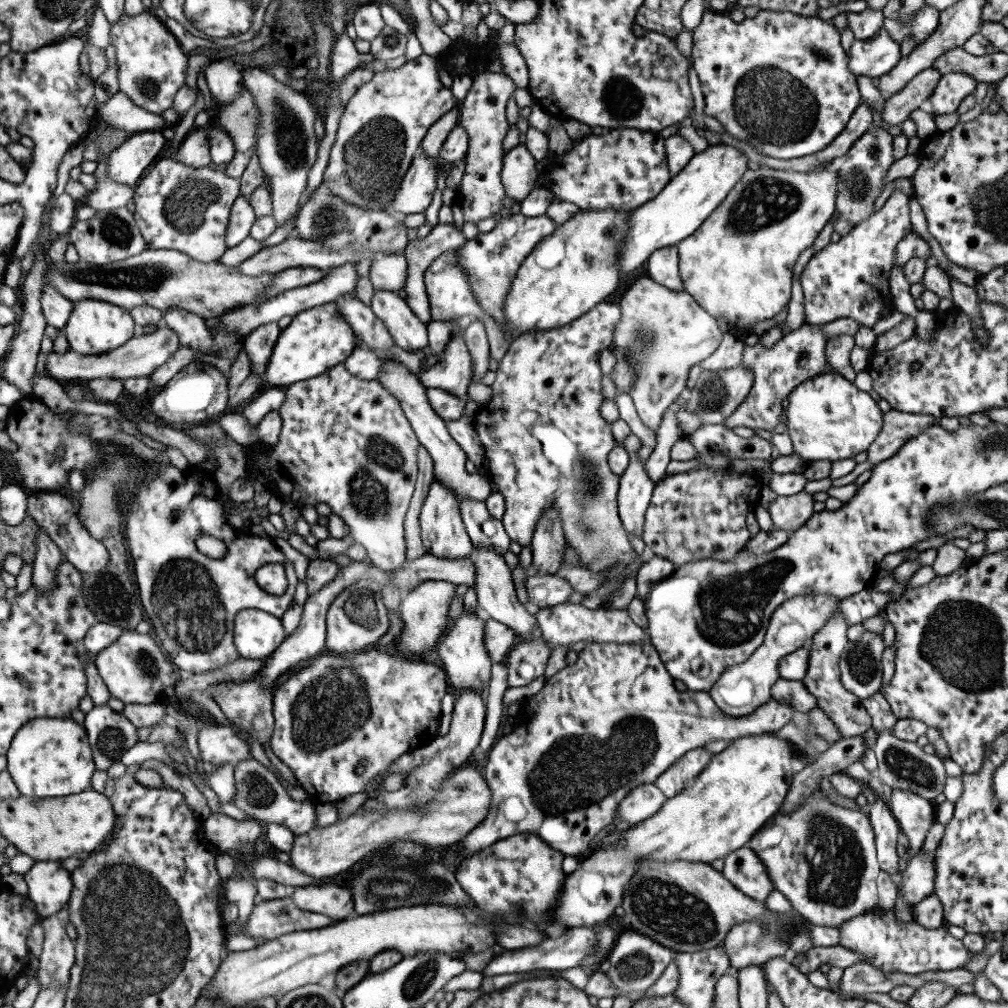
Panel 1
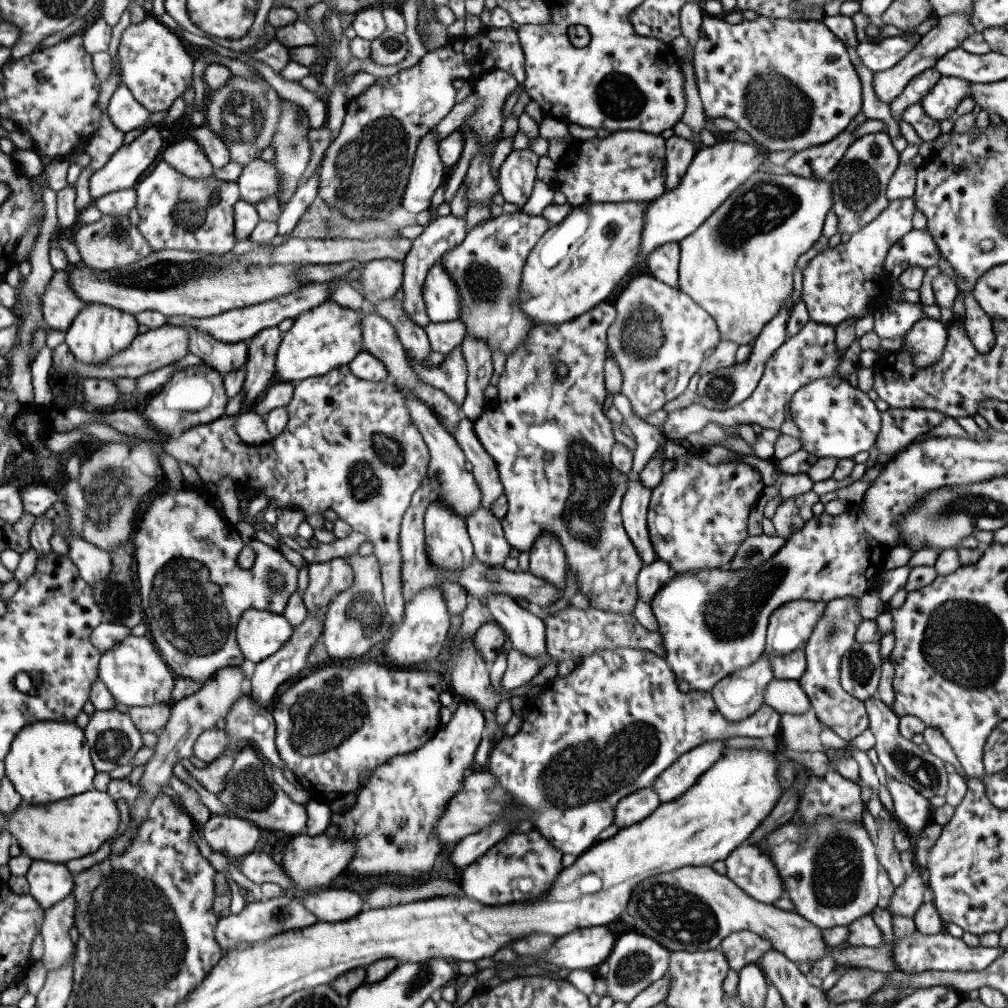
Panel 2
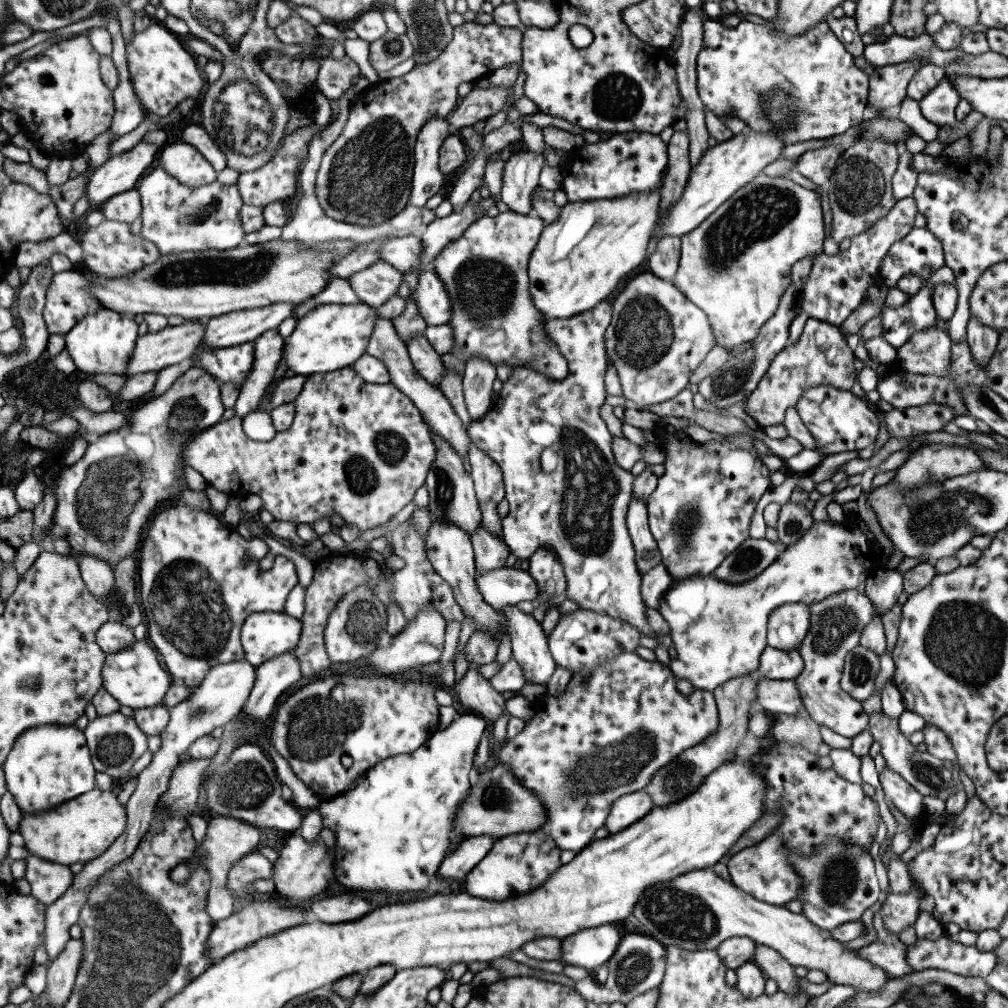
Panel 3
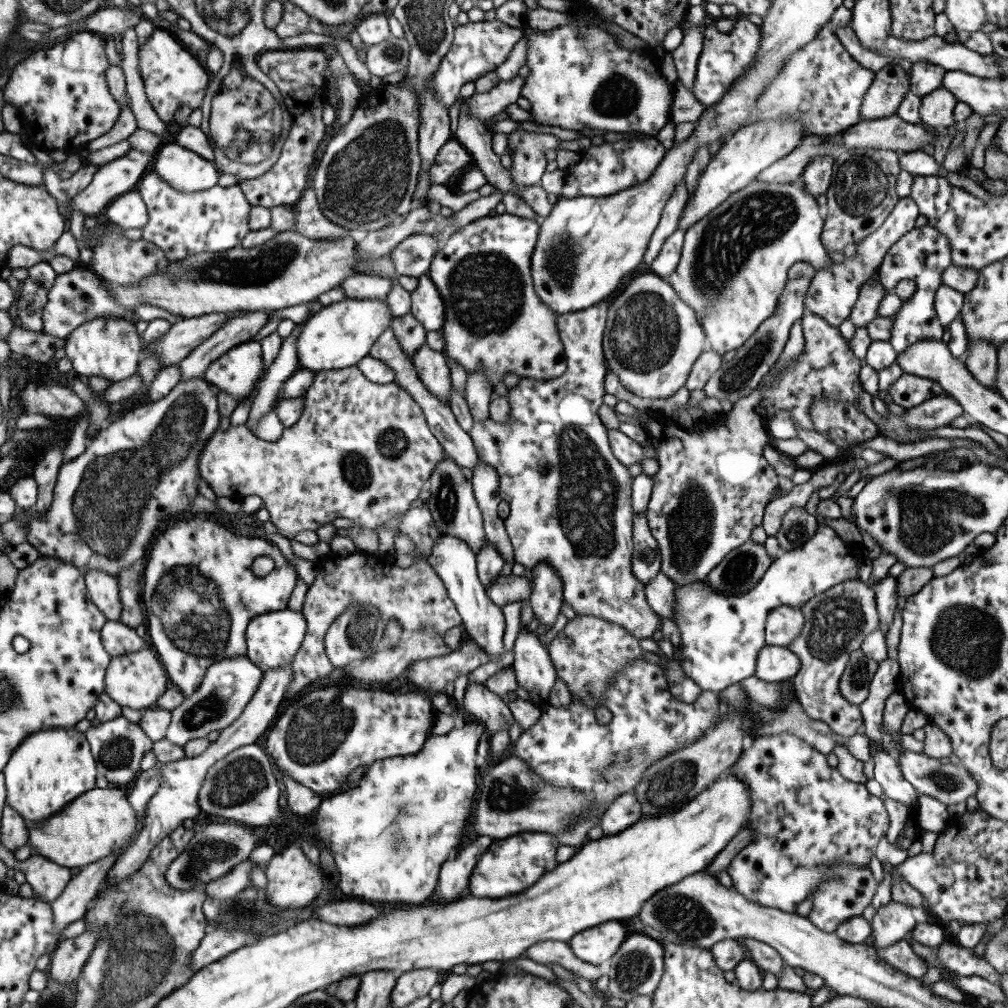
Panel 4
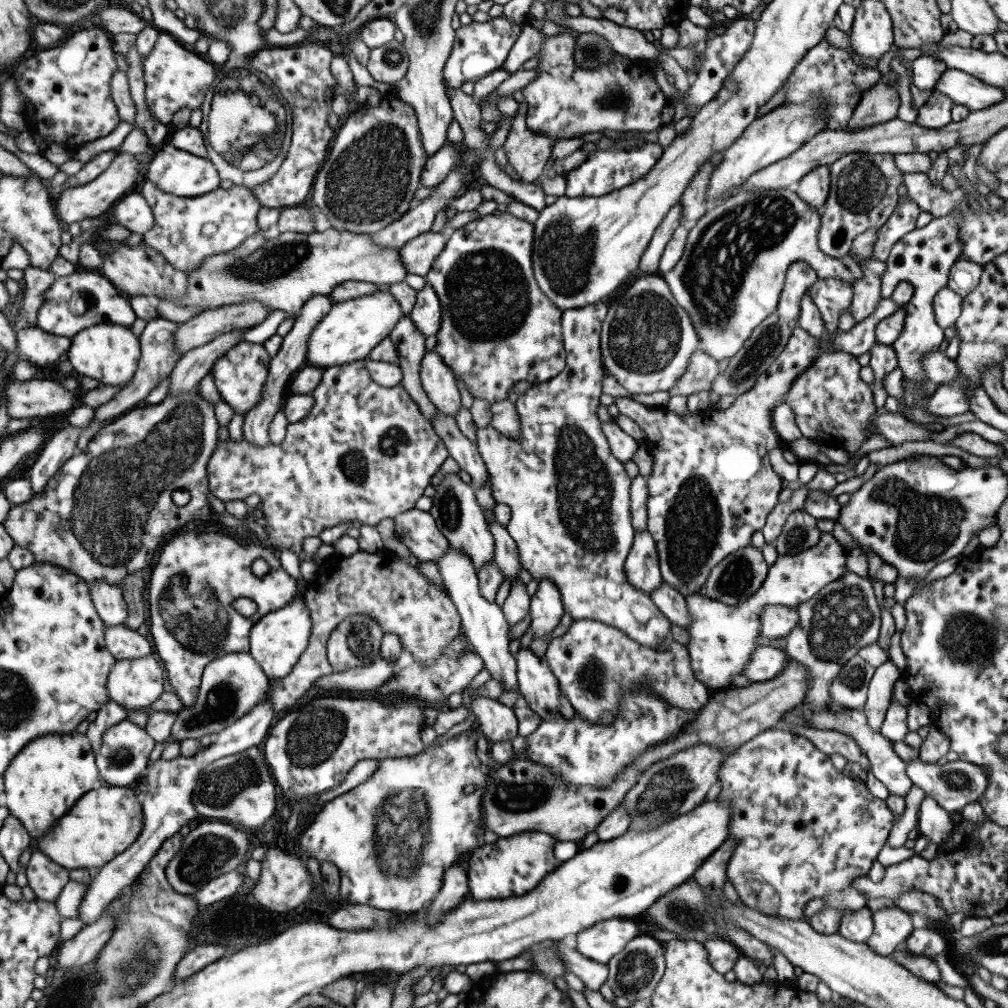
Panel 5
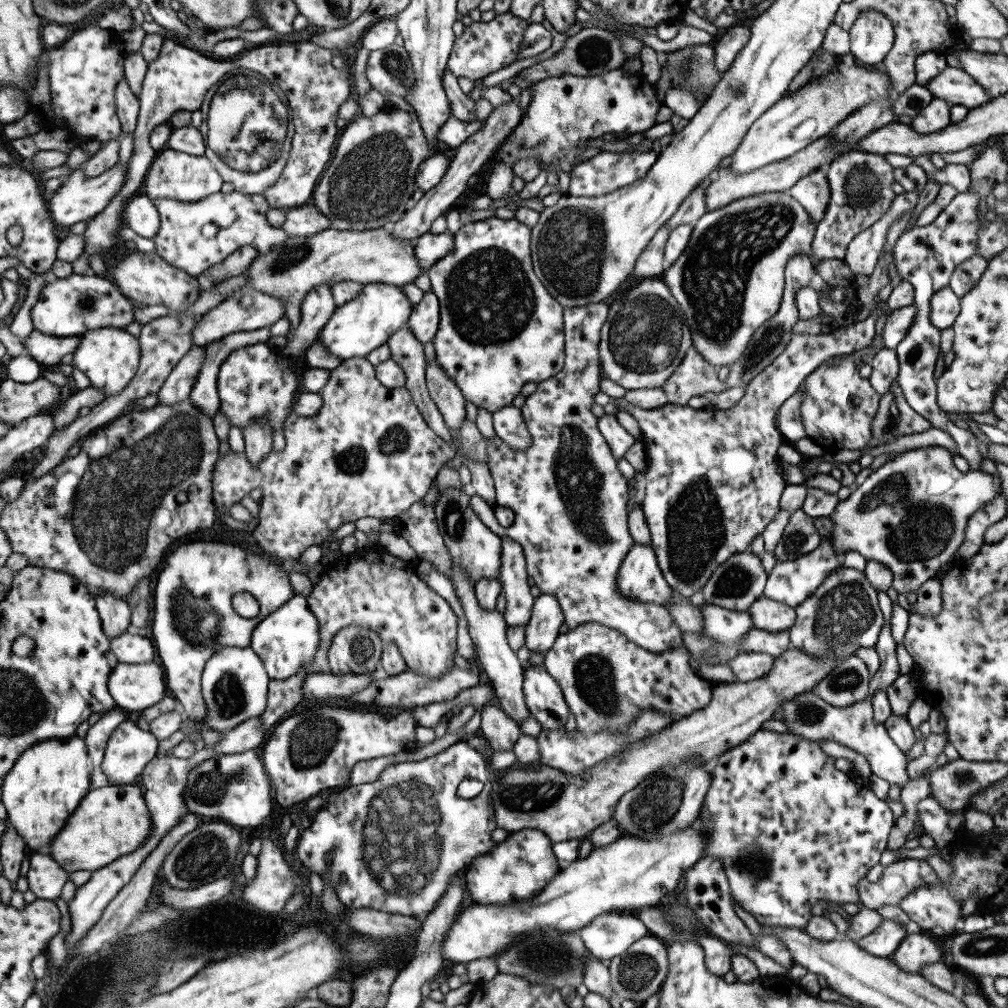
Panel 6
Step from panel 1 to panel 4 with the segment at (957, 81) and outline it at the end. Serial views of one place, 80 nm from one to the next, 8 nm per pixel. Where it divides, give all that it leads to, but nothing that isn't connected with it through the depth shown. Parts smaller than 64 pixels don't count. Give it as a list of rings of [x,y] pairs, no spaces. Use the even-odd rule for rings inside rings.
[[[940,86],[935,90],[924,94],[920,98],[918,108],[919,119],[927,126],[933,126],[937,129],[954,126],[959,130],[955,136],[950,139],[946,149],[951,150],[962,143],[964,136],[964,126],[962,123],[953,121],[953,107],[957,104],[956,98]]]

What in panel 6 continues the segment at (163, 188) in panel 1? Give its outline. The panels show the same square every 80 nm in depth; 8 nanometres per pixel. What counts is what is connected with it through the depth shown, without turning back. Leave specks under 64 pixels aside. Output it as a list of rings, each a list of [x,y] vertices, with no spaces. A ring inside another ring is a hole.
[[[234,190],[228,194],[215,192],[195,202],[179,202],[173,198],[158,198],[151,202],[155,205],[160,220],[158,231],[151,238],[155,244],[154,252],[171,266],[196,278],[205,269],[220,263],[239,246],[254,246],[256,252],[268,252],[274,246],[283,244],[288,237],[280,228],[268,224],[266,212],[270,206],[263,195],[241,194]]]

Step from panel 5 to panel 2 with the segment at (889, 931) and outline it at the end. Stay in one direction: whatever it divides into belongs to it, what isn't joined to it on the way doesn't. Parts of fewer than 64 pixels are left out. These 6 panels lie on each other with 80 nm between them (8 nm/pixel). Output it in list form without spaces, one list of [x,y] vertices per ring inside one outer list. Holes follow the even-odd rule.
[[[914,860],[912,863],[912,872],[905,877],[903,884],[895,888],[890,896],[890,902],[886,907],[890,915],[900,914],[912,917],[923,902],[923,892],[928,887],[924,869],[917,866]]]

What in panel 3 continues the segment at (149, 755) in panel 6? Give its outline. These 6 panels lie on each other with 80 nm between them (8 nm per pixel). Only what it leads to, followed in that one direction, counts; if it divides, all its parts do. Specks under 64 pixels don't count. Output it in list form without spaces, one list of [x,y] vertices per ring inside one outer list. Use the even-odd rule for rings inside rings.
[[[114,712],[107,716],[98,715],[95,720],[90,721],[84,733],[88,738],[88,745],[92,751],[92,759],[96,769],[98,772],[109,774],[116,782],[123,782],[128,778],[137,758],[147,750],[146,734],[137,726],[137,721],[133,716],[125,716],[121,712]]]

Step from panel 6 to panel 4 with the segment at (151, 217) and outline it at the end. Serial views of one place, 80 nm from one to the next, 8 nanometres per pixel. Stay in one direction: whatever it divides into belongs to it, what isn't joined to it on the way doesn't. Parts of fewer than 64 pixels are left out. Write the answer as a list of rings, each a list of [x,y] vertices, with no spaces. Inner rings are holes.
[[[136,190],[115,199],[108,206],[106,212],[110,222],[117,224],[124,230],[142,229],[148,219],[145,203]]]

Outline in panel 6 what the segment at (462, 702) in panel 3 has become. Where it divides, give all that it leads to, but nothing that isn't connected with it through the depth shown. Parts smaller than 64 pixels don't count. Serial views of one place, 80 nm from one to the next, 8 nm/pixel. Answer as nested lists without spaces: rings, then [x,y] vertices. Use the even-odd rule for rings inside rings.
[[[479,706],[480,725],[476,735],[484,737],[491,751],[512,750],[520,737],[518,724],[497,706]]]

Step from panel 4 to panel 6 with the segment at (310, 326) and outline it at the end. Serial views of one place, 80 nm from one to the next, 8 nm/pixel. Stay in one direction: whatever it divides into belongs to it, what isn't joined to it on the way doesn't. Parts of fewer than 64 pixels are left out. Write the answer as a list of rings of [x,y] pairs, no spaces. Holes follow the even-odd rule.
[[[382,282],[365,283],[357,296],[349,299],[346,304],[336,306],[319,331],[321,346],[327,354],[339,358],[366,359],[371,350],[385,345],[389,336],[407,323],[412,304],[398,286],[386,285]]]

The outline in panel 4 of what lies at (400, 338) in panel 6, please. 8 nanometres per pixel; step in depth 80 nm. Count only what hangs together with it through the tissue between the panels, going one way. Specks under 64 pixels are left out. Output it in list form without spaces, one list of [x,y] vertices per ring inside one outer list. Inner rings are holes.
[[[411,313],[399,318],[392,318],[389,327],[407,358],[413,357],[413,353],[425,343],[426,331],[415,321],[415,316]]]

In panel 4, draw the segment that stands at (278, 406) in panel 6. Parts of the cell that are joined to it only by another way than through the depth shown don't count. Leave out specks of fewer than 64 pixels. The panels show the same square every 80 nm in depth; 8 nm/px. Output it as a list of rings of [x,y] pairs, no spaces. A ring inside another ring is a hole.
[[[248,341],[233,346],[223,353],[203,372],[203,380],[223,391],[235,401],[244,400],[255,388],[261,375],[263,362],[257,341]]]

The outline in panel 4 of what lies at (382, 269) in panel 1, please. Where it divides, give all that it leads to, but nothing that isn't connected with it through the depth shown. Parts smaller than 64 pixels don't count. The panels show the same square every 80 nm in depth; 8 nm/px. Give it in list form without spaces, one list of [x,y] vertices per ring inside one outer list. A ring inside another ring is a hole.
[[[353,274],[344,278],[340,282],[341,290],[349,299],[381,299],[387,296],[392,282],[396,278],[393,276],[374,276],[374,274]]]

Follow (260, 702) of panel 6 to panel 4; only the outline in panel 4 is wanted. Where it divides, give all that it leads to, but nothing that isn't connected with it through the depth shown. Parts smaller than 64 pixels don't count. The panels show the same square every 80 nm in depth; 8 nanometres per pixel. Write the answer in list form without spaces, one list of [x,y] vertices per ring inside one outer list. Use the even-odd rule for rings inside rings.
[[[244,654],[213,662],[206,668],[196,692],[185,696],[184,701],[170,711],[170,723],[164,734],[165,740],[182,747],[187,741],[216,735],[242,713],[260,685],[261,677],[262,670]]]

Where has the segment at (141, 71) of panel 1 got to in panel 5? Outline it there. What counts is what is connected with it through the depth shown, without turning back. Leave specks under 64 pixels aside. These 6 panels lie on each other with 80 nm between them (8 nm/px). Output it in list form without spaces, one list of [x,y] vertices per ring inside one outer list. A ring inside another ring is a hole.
[[[167,32],[158,33],[155,46],[147,56],[141,58],[142,77],[144,82],[144,94],[142,107],[146,116],[152,117],[163,125],[169,124],[169,114],[175,114],[182,108],[199,108],[211,88],[212,80],[219,66],[215,66],[206,60],[199,58],[193,52],[187,52],[187,48],[181,48]]]

